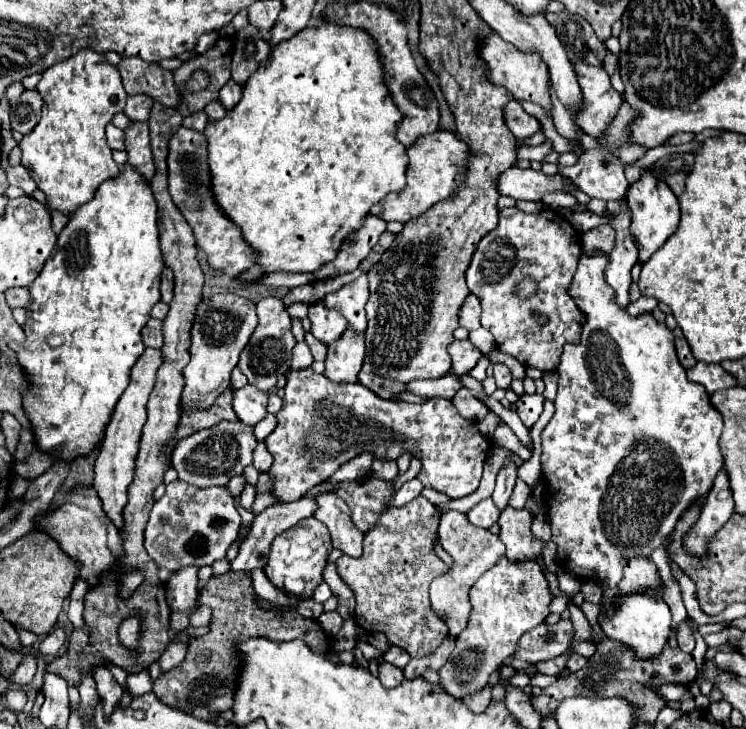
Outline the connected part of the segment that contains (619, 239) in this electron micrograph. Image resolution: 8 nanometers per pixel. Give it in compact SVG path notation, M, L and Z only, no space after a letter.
M624 203L622 213L614 213L610 219L612 225L616 225L616 245L610 253L610 265L606 269L606 281L614 289L614 301L620 309L628 307L628 289L632 283L630 269L638 261L638 247L634 243L634 237L630 235L630 213Z

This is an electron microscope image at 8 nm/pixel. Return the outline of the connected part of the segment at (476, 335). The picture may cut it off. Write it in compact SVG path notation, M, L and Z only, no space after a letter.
M476 329L476 331L470 331L470 337L468 337L484 355L494 351L494 337L486 331L486 329Z

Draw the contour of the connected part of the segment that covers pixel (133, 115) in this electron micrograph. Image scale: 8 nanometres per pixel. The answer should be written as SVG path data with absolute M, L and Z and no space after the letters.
M134 95L134 97L128 97L124 113L132 121L146 121L150 117L152 105L154 105L154 99L150 99L150 95Z

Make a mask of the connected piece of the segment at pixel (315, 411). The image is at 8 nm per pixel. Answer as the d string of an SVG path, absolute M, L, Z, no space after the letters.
M298 369L288 373L288 383L284 387L284 405L278 411L276 429L264 439L270 455L274 457L272 467L266 471L272 481L272 495L278 503L288 503L302 499L310 489L328 481L346 461L356 455L370 451L376 459L398 459L400 453L412 451L412 455L422 457L422 471L418 479L424 487L436 489L450 497L466 497L478 489L482 477L482 465L486 461L490 441L478 431L476 421L468 421L458 415L456 407L448 399L426 399L422 403L406 401L386 401L374 391L360 383L354 385L334 385L326 381L324 375L316 375L312 369Z

